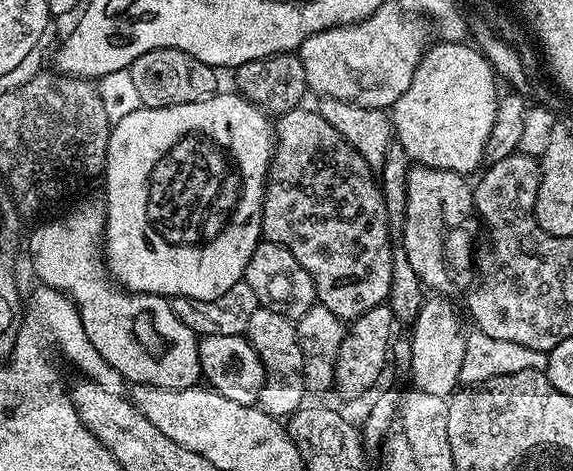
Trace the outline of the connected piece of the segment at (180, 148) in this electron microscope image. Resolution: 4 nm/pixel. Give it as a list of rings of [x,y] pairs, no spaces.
[[[220,91],[201,102],[189,102],[168,108],[144,108],[133,110],[113,124],[107,151],[107,230],[105,233],[105,259],[108,273],[122,287],[132,292],[148,292],[150,296],[186,298],[188,300],[212,300],[244,279],[249,258],[263,236],[263,201],[269,187],[271,162],[277,151],[277,132],[273,120],[258,104],[251,103],[238,91]]]

